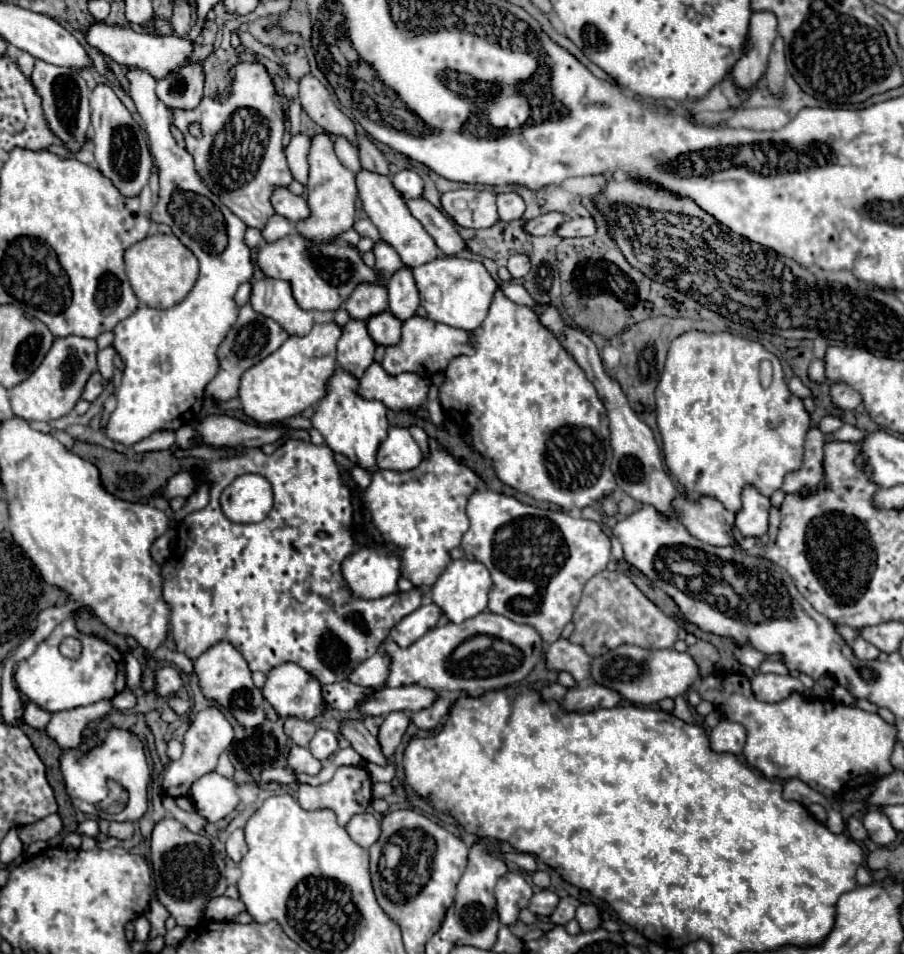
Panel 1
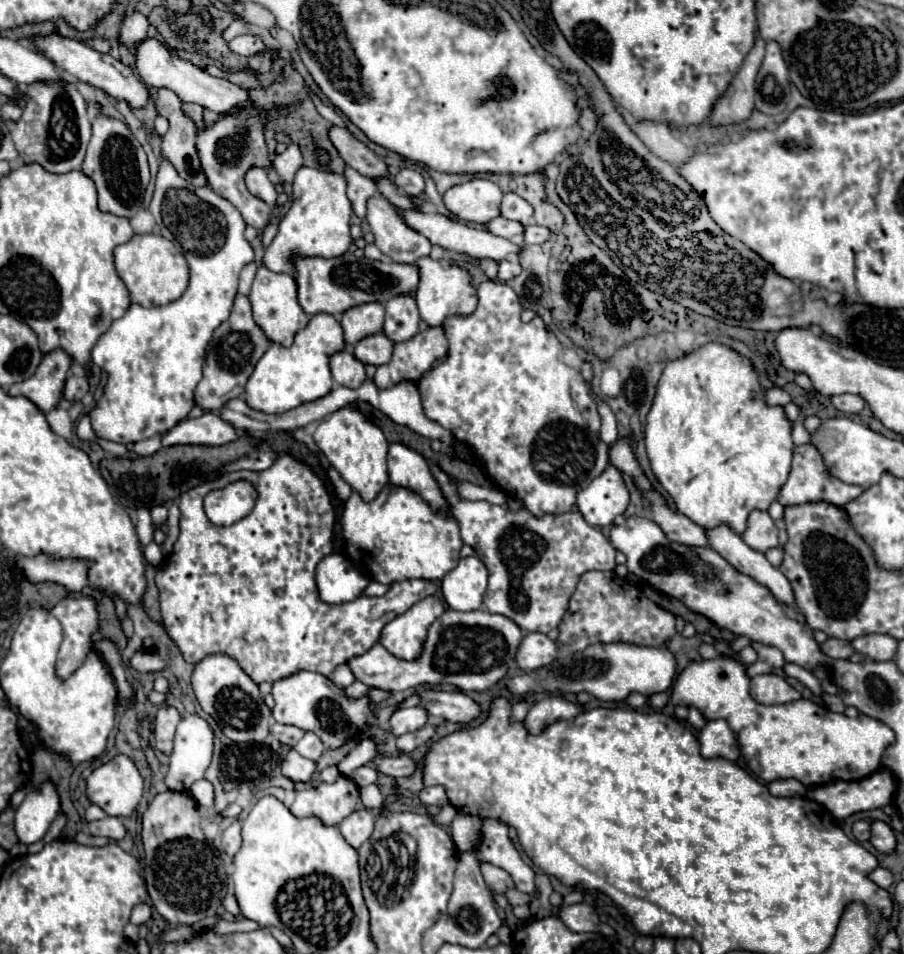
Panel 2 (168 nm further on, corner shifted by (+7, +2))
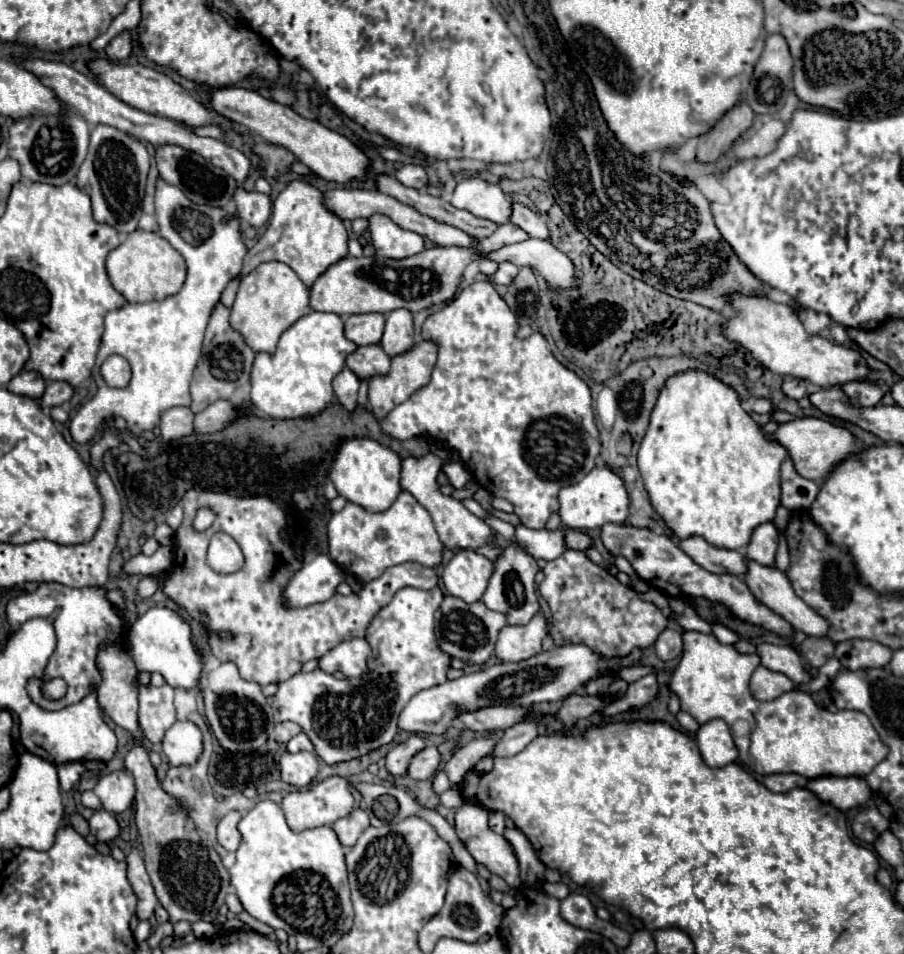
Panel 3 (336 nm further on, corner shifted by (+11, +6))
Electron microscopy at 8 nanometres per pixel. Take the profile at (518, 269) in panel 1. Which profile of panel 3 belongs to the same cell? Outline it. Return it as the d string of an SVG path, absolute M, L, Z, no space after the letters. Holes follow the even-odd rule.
M502 262L500 268L498 268L498 272L492 276L492 282L494 282L494 284L504 284L504 286L508 286L508 284L512 284L512 280L516 278L518 270L520 270L520 268L514 266L514 264L510 264L510 262Z

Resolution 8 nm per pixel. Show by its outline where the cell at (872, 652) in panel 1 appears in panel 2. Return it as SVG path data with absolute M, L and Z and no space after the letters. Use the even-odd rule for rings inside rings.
M828 638L822 644L822 652L828 654L830 658L850 658L850 656L856 654L850 642L844 642L844 640L838 640L838 638Z

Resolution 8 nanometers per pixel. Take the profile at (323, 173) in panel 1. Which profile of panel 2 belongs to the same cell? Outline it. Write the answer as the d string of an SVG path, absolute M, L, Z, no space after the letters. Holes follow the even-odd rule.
M302 166L296 172L292 184L292 204L280 222L278 236L266 248L264 266L270 268L272 272L292 274L294 272L294 266L290 262L292 256L322 256L322 258L342 256L352 242L350 238L352 204L346 196L346 188L348 182L344 174Z

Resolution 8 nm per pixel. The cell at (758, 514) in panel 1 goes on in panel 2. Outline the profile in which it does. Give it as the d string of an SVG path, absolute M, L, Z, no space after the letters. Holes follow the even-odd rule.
M764 510L750 512L746 530L742 532L742 540L758 552L766 552L768 548L778 546L778 530L774 526L774 520L768 516L768 512Z

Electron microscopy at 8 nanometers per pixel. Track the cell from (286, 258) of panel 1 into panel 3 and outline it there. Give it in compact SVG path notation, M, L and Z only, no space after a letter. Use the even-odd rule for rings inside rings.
M516 224L498 226L496 232L484 240L474 240L472 248L444 248L436 246L424 250L416 256L402 258L402 260L388 260L388 258L344 258L330 266L312 286L310 290L310 306L320 312L332 312L338 316L352 316L352 314L368 314L368 312L392 312L396 308L408 308L412 314L426 310L434 304L444 304L454 298L464 268L474 262L482 260L490 252L520 242L524 232L516 228Z

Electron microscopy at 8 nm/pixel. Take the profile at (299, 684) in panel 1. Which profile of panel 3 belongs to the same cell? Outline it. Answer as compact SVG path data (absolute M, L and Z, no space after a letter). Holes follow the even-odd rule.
M402 588L396 592L394 600L384 606L376 618L372 620L368 632L366 632L366 642L370 644L370 656L368 656L368 670L350 680L338 680L332 674L326 674L322 670L314 672L298 672L292 678L284 680L278 684L278 692L274 694L274 720L276 722L296 722L304 730L304 734L310 738L314 744L316 756L324 764L338 764L346 760L360 758L364 754L370 754L378 750L380 746L390 744L396 734L398 734L398 716L404 710L404 706L410 702L414 694L420 690L432 688L436 684L444 684L448 678L450 662L452 658L446 652L440 652L440 646L436 644L434 636L434 612L442 604L442 590L430 588L430 590L420 590L420 588Z

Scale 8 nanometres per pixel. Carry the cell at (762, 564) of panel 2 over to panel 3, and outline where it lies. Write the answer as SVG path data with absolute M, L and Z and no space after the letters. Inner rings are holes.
M748 560L748 572L746 572L746 576L744 576L744 582L746 582L746 586L750 588L750 592L752 592L766 608L770 608L772 612L776 612L778 616L782 616L794 630L800 630L800 632L804 632L804 634L808 634L808 636L820 636L820 638L824 638L824 636L828 634L830 624L828 624L816 610L812 610L806 602L802 602L802 600L794 594L792 586L790 586L790 582L788 582L788 578L786 578L786 574L782 574L778 568L768 568L768 566L762 566L762 564L754 562L754 560Z

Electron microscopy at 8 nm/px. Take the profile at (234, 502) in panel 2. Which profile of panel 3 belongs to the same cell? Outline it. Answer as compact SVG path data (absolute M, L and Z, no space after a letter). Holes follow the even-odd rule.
M200 508L196 510L196 516L194 516L194 522L192 522L192 528L196 532L202 532L206 528L210 528L210 524L214 522L214 514L208 510L208 508Z

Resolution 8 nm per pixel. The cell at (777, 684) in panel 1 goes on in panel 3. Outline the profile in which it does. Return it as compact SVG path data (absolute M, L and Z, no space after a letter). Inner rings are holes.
M758 666L750 678L750 690L756 700L774 700L780 694L794 688L794 682L780 672L772 672L764 666Z

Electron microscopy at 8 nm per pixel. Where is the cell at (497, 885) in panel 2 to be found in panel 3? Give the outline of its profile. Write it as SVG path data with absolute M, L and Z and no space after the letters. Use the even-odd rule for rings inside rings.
M462 806L456 814L456 832L458 838L462 840L462 844L466 846L466 850L472 854L472 858L480 864L484 864L492 874L498 874L500 878L506 880L506 884L510 888L516 888L520 884L520 866L518 866L518 858L514 848L510 846L510 842L502 836L490 830L488 826L488 810L480 808L480 806Z

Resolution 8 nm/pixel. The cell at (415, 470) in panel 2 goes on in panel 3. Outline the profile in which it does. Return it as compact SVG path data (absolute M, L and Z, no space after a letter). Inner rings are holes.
M426 454L424 458L406 458L406 460L402 460L402 480L400 480L400 484L406 492L410 492L430 512L430 516L434 520L434 526L436 526L436 532L440 534L440 540L442 540L444 548L446 550L456 550L456 548L478 550L484 544L496 542L498 534L486 522L482 522L472 512L468 512L462 506L462 502L458 502L454 498L448 498L440 492L436 476L438 476L442 466L444 466L444 460L436 454Z

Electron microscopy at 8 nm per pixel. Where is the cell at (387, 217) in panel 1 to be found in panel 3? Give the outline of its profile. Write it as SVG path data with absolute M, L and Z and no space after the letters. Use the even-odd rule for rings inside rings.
M382 214L370 218L370 234L380 258L406 258L424 250L424 238L416 232L404 230Z

